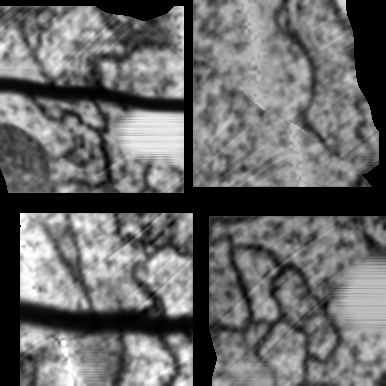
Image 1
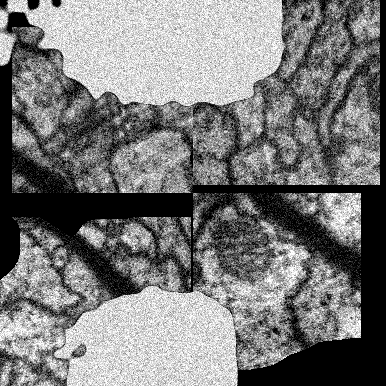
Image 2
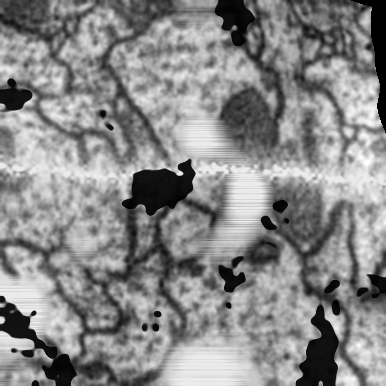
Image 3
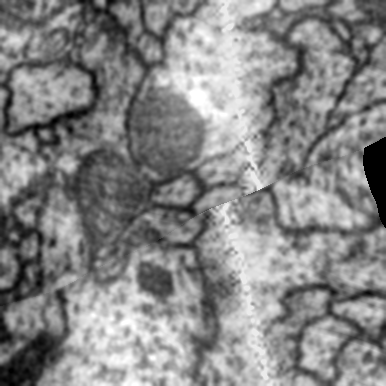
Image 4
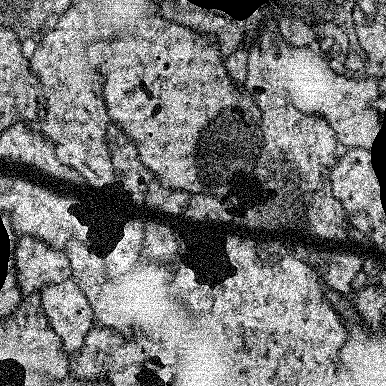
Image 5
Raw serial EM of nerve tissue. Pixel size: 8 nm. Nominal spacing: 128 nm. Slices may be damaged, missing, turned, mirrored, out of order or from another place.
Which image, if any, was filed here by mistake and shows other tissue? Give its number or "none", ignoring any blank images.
none

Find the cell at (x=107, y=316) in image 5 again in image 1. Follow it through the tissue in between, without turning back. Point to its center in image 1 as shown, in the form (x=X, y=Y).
(x=298, y=305)

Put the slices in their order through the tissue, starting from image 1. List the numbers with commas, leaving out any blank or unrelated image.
1, 3, 5, 4, 2

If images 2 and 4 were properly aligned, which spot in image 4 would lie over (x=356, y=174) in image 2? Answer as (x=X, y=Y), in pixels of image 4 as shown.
(x=197, y=378)

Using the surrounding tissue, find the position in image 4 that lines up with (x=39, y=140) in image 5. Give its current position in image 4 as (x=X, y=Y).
(x=364, y=97)

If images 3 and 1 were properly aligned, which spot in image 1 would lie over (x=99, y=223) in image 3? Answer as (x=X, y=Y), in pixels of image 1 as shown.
(x=327, y=253)

